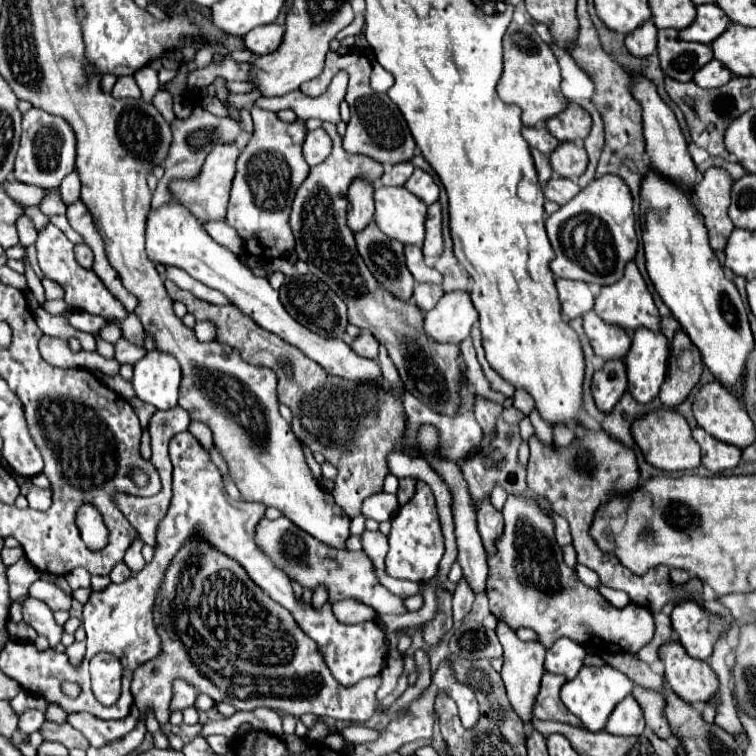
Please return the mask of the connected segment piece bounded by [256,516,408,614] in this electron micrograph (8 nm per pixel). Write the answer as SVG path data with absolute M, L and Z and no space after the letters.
M280 516L278 520L262 518L262 522L258 522L256 526L256 542L272 560L276 560L276 566L280 566L286 574L290 574L290 578L298 580L302 586L316 588L318 584L324 584L328 588L332 602L338 602L344 598L356 598L368 606L374 606L378 614L408 612L400 596L394 596L392 592L384 590L380 582L376 582L376 576L372 574L372 562L364 558L364 552L334 550L330 546L324 546L304 530L296 528L296 524L292 524L284 516Z

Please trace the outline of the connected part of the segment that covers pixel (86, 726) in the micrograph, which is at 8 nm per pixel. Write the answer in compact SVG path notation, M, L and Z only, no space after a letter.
M132 704L130 714L126 718L114 720L114 722L100 720L92 714L70 714L68 716L68 724L80 730L84 738L90 742L90 746L96 746L96 748L132 732L138 726L138 722L140 722L140 710L136 704Z

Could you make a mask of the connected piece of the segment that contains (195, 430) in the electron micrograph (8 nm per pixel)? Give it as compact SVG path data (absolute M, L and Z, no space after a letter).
M192 420L188 430L202 442L202 446L204 446L206 450L210 450L210 446L212 446L212 432L210 432L210 428L208 428L204 422L196 422L196 420Z

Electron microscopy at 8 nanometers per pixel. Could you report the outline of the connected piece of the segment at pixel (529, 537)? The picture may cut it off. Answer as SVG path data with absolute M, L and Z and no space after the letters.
M526 492L508 498L504 508L504 534L498 540L496 558L488 558L488 598L490 612L504 620L512 630L520 626L532 628L540 644L550 648L558 638L568 636L578 644L590 642L604 652L636 654L654 636L652 612L644 606L628 604L624 608L612 606L598 590L584 586L574 570L562 560L562 550L556 542L554 520L544 512L536 498Z

